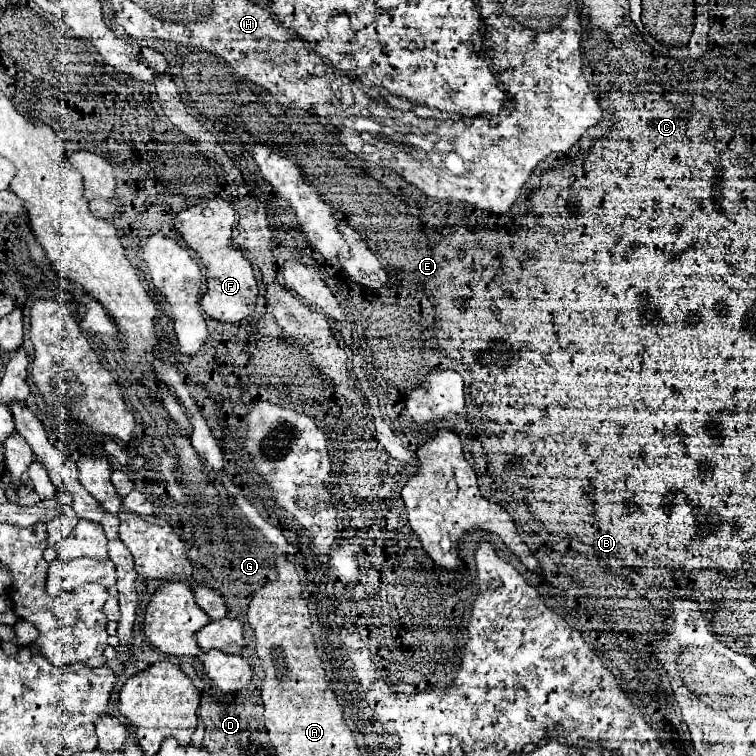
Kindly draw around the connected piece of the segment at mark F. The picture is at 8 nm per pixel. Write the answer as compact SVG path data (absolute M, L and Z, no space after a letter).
M207 200L203 204L181 210L175 216L175 228L181 232L187 246L201 256L207 268L209 290L201 298L201 306L215 320L217 316L223 316L223 322L227 324L235 324L247 318L253 312L259 296L251 262L243 256L239 248L233 246L233 222L235 222L235 208L225 200Z

